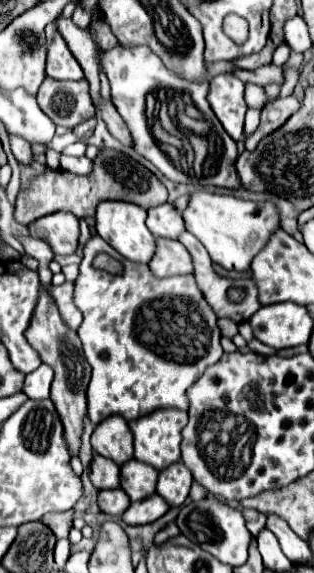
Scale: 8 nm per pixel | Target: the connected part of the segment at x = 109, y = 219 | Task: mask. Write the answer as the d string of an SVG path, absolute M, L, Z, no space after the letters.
M101 202L97 206L97 234L111 244L123 258L133 260L133 262L141 262L147 264L151 260L151 256L155 254L155 238L149 232L149 228L145 226L145 218L147 218L147 210L139 208L137 204L131 202Z

